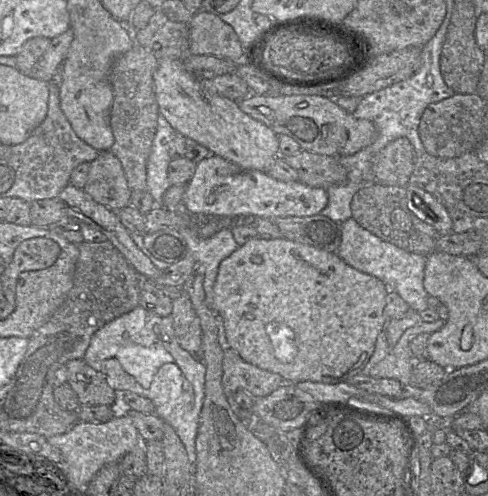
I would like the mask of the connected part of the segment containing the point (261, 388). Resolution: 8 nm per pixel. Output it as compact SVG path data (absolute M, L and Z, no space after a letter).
M230 347L224 349L222 369L222 387L227 399L234 400L237 390L245 390L254 399L262 398L285 383L280 375L245 362Z

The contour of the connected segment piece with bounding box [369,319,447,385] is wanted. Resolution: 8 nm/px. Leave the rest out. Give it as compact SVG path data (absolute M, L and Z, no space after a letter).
M441 319L435 322L419 322L407 329L395 346L390 348L387 356L369 371L369 376L394 379L403 385L409 385L416 362L410 350L410 342L419 334L432 334L440 330L446 322Z

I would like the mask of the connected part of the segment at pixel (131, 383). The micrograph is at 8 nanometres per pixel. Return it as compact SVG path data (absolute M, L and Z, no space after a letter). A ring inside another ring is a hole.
M137 306L130 312L119 316L118 318L108 322L102 328L98 329L91 338L90 344L85 352L83 360L94 370L97 372L102 373L108 385L117 393L125 393L125 392L132 392L138 394L140 396L146 397L152 401L155 407L155 414L161 418L164 422L168 423L172 426L172 428L177 433L178 437L180 438L181 442L183 443L189 462L193 465L193 477L194 477L194 465L196 462L196 437L198 431L198 423L199 423L199 416L203 406L204 397L205 397L205 365L203 362L198 362L192 358L192 356L185 351L178 343L174 328L173 328L173 321L170 316L167 317L160 317L153 312L142 308L141 306Z

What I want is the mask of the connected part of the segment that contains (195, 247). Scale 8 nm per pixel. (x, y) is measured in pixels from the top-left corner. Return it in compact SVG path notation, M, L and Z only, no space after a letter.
M183 227L178 229L178 232L185 239L190 256L204 268L203 288L207 302L212 307L213 287L219 265L239 245L233 237L231 228L223 228L209 238L201 238L198 228L200 227Z

